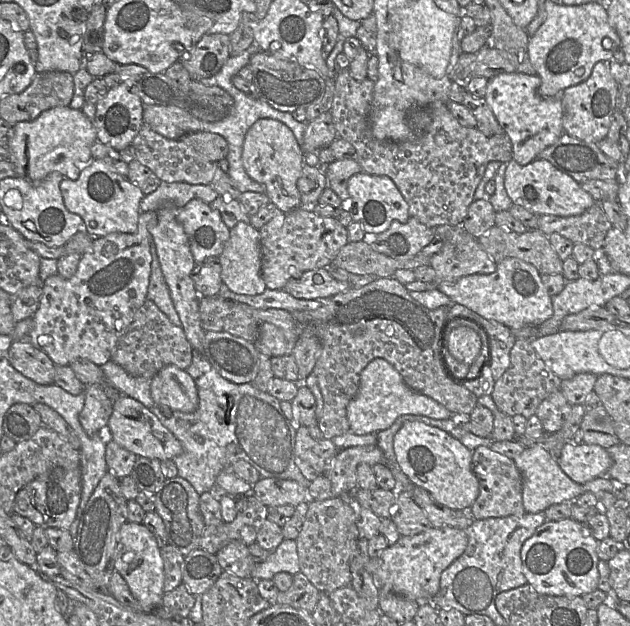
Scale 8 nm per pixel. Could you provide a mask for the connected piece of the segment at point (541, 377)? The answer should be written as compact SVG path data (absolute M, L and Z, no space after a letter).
M516 338L510 352L510 365L504 374L495 381L491 397L500 411L526 418L536 415L541 402L561 389L560 379L538 356L529 339Z

